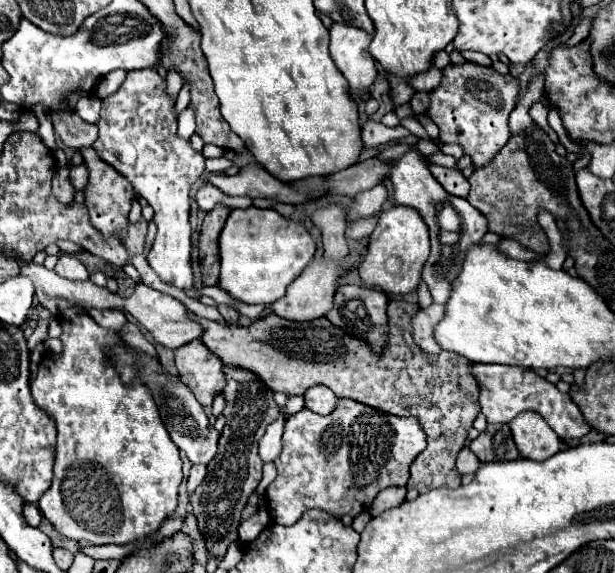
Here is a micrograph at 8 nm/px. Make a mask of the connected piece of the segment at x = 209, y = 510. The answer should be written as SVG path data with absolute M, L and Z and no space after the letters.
M225 365L225 375L227 375L227 387L223 389L221 395L227 399L227 407L223 411L223 415L227 417L227 425L221 433L217 455L207 465L205 481L197 487L195 493L191 493L189 499L193 515L199 521L199 529L205 535L207 549L211 555L217 557L223 557L227 547L237 539L241 511L261 481L263 461L257 455L259 439L265 435L267 425L279 415L279 407L273 401L273 391L257 375L227 365Z

